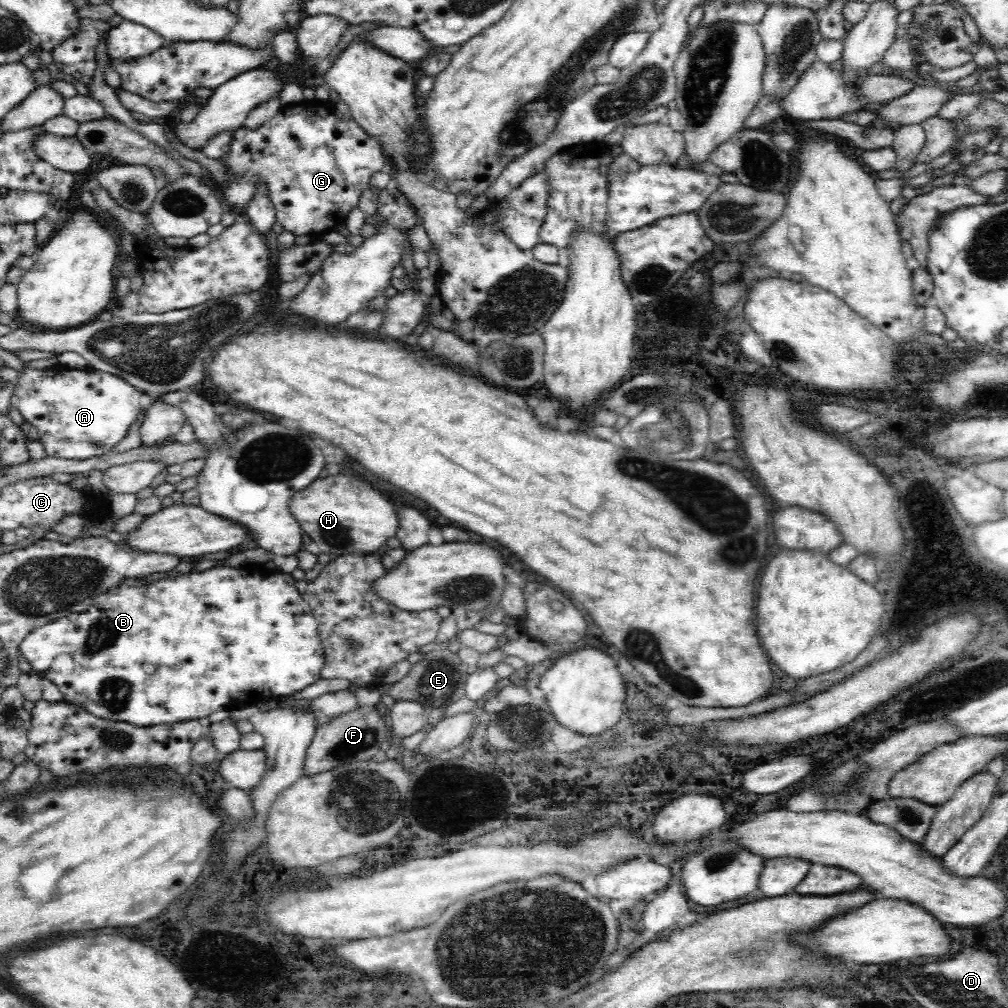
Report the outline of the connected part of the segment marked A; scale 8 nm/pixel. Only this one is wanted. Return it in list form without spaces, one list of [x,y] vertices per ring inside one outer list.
[[[93,367],[67,368],[62,372],[54,369],[25,369],[11,396],[11,406],[20,412],[24,422],[36,428],[38,442],[44,447],[46,457],[68,460],[86,460],[110,452],[126,436],[130,424],[138,418],[142,403],[142,394],[134,385],[114,373],[96,371]]]

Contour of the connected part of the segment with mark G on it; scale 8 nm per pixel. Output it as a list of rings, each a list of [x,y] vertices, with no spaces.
[[[313,98],[297,104],[282,105],[270,120],[264,121],[258,128],[237,128],[232,132],[230,150],[218,161],[226,167],[227,174],[232,178],[225,185],[218,185],[218,196],[226,211],[236,218],[242,218],[256,192],[266,188],[278,224],[294,237],[308,236],[313,242],[315,238],[324,238],[338,231],[349,212],[359,208],[364,190],[371,186],[372,175],[384,171],[386,158],[380,142],[361,130],[353,117],[339,117],[330,101]]]

